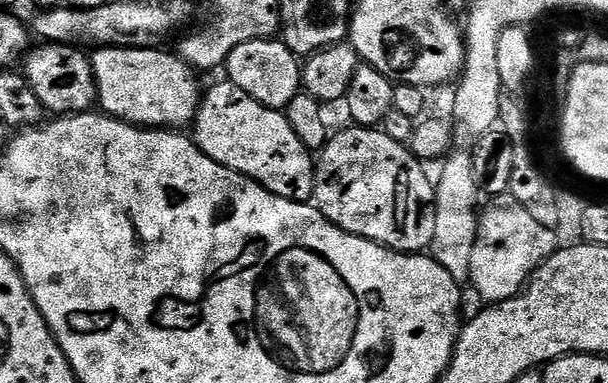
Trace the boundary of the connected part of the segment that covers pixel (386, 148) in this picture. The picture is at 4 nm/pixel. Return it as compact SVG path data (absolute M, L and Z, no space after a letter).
M348 127L342 133L334 132L324 149L320 150L315 161L313 171L313 196L315 207L333 225L337 225L343 231L351 235L359 235L368 241L374 241L393 249L397 253L420 253L424 254L430 248L433 236L435 235L435 213L436 213L436 188L434 182L425 174L426 166L418 158L409 152L402 142L391 139L385 132L377 127Z

